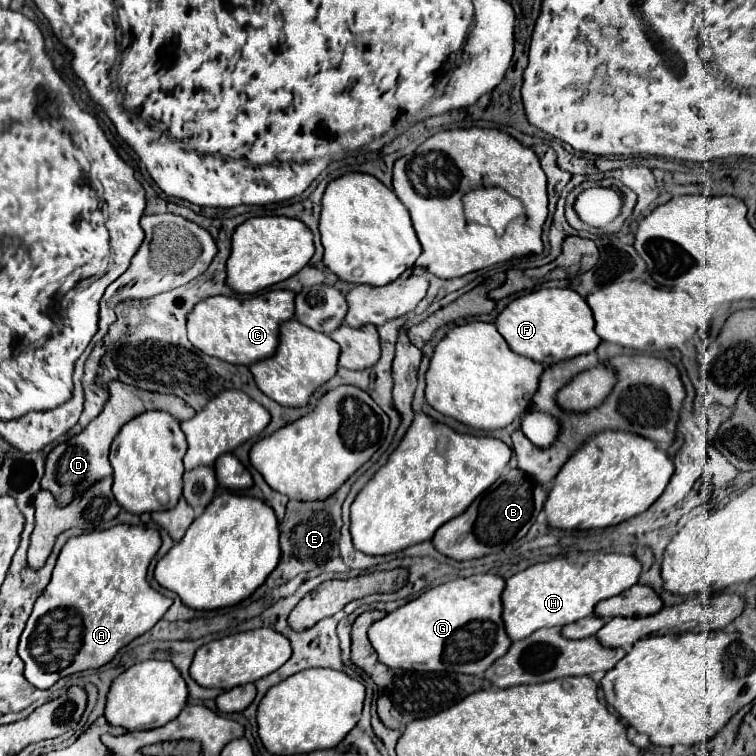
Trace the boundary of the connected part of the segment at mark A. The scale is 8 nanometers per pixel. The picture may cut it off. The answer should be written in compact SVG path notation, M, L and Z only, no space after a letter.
M116 525L106 531L96 531L66 541L58 555L52 581L36 599L26 629L20 637L18 655L26 665L24 677L28 679L28 683L38 689L50 689L62 677L102 667L110 659L114 659L114 655L122 647L150 631L162 619L162 615L170 609L172 599L152 589L146 581L148 565L158 553L160 545L162 539L156 529L136 525Z

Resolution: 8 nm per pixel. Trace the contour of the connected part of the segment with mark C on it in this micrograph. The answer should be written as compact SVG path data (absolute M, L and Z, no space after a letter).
M264 291L248 299L234 297L208 297L200 301L188 315L188 339L200 351L218 357L232 365L250 365L268 359L278 347L280 325L294 317L292 291Z

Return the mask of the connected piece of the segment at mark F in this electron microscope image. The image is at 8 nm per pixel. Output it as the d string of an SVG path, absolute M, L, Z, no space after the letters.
M538 289L522 295L510 301L496 317L496 327L514 353L544 365L592 353L600 345L600 337L594 333L592 311L586 299L572 289Z

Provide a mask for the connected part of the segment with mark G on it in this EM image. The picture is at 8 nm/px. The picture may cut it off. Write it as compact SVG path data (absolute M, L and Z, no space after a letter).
M472 575L438 585L398 607L368 629L378 661L403 671L482 675L510 647L502 621L504 587L506 581L498 575Z

